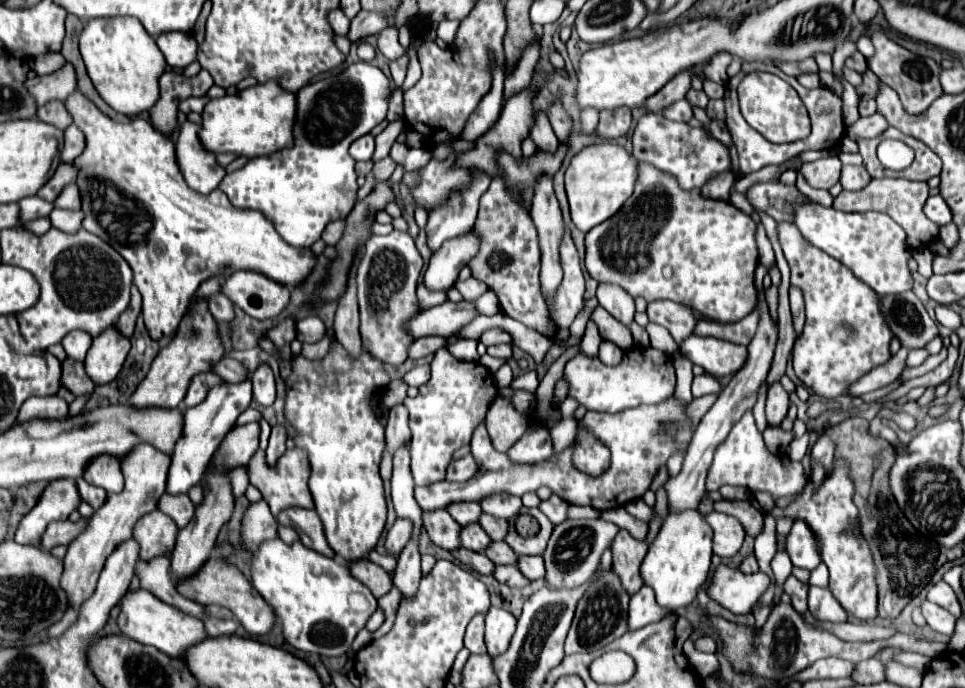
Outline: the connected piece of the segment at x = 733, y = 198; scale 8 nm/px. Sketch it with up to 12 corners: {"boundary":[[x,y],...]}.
{"boundary":[[734,177],[730,189],[730,203],[751,215],[753,207],[742,193],[734,190],[738,178]]}

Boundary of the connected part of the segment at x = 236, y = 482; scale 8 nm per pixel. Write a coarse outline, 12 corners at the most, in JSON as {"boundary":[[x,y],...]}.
{"boundary":[[246,466],[230,471],[234,496],[242,496],[250,484]]}

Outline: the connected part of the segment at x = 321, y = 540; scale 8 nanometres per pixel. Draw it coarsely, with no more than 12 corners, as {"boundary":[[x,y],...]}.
{"boundary":[[286,508],[282,526],[308,536],[312,550],[334,558],[316,510]]}

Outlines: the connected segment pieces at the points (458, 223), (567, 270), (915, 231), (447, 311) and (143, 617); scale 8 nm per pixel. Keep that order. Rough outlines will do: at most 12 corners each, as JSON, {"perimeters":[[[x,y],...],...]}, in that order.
{"perimeters":[[[482,172],[470,192],[450,192],[428,212],[432,252],[472,230],[478,200],[492,178]],[[566,230],[560,246],[564,280],[554,296],[554,318],[570,328],[584,308],[584,274]],[[874,178],[842,190],[834,208],[884,212],[904,228],[910,248],[938,236],[922,210],[926,182]],[[472,302],[422,310],[408,322],[414,338],[456,336],[478,316]],[[144,588],[120,600],[124,636],[182,658],[200,620]]]}

